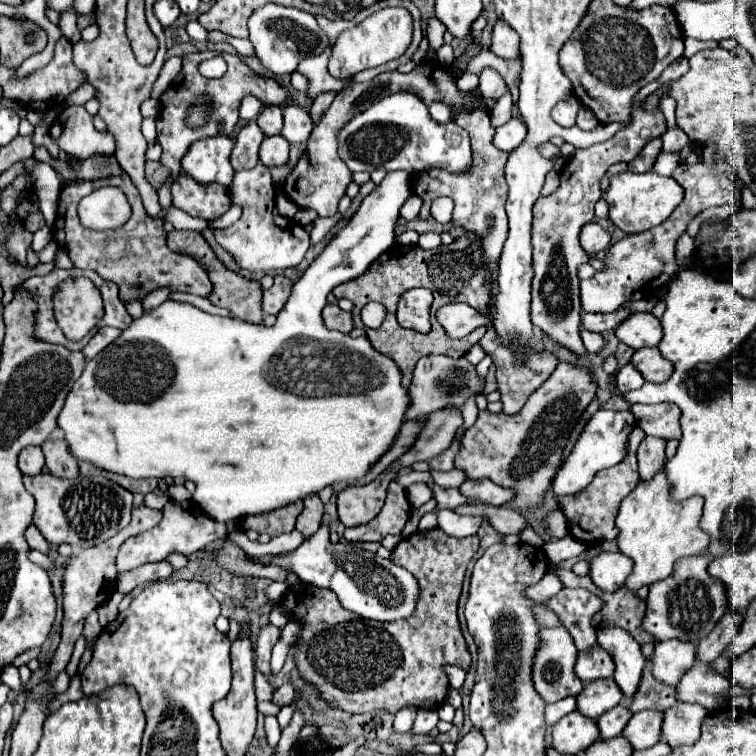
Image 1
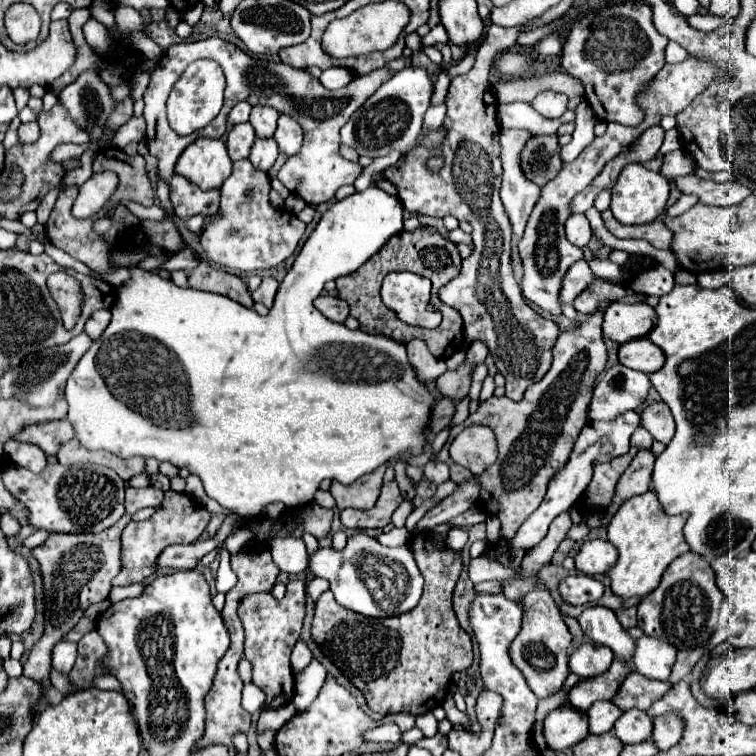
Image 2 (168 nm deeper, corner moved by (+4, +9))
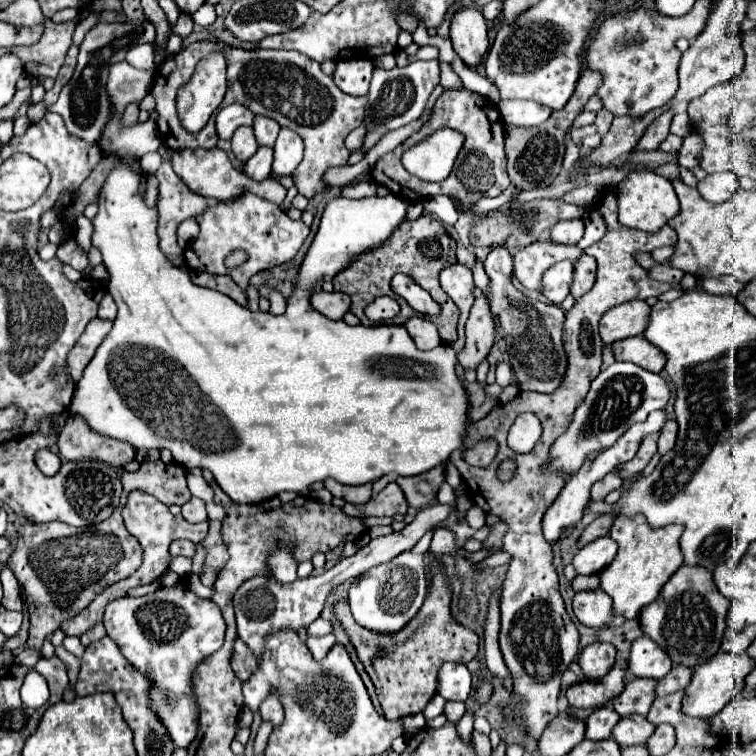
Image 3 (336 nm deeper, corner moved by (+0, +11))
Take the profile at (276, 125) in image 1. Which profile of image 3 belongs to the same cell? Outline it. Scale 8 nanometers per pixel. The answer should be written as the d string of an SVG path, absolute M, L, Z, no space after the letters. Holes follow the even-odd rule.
M255 116L253 122L253 130L255 130L255 140L259 146L273 146L277 140L277 134L281 130L281 126L265 116Z

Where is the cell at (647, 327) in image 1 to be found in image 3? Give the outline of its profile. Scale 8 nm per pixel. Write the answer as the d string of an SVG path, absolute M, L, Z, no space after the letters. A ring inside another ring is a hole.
M631 300L609 308L603 314L599 326L599 336L603 344L613 344L617 340L643 334L643 330L647 328L649 312L651 308L645 300Z

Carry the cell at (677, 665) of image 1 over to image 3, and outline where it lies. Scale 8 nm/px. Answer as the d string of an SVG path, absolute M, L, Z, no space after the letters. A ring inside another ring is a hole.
M641 636L631 646L629 670L635 678L661 680L671 670L671 658L649 636Z

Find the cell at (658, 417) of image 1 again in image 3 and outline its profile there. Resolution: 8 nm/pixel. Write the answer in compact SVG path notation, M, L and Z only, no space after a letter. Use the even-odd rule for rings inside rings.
M667 420L667 424L661 430L661 436L659 436L659 454L661 456L667 454L675 446L675 440L677 440L677 422Z

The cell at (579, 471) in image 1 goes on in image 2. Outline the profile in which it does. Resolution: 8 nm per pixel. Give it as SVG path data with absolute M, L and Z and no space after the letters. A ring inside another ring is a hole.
M629 410L627 414L621 414L621 418L613 418L613 422L587 422L573 446L573 452L567 460L567 464L551 478L549 486L547 486L547 494L545 500L541 502L541 506L523 522L523 526L517 530L517 534L507 540L507 544L511 548L521 548L521 550L531 550L535 544L539 544L549 530L549 524L555 516L559 516L561 512L569 510L585 492L585 488L591 482L593 476L593 460L599 462L611 462L617 456L623 456L629 450L629 438L635 432L635 428L639 426L639 414Z

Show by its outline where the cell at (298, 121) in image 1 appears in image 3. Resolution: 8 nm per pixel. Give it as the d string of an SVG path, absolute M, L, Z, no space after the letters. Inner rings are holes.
M281 128L273 150L273 178L291 176L291 172L295 172L295 168L303 160L303 140L293 130Z

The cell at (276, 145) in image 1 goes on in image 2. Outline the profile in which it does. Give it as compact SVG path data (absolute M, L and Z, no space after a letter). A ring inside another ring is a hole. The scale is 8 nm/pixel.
M257 138L257 140L253 142L249 160L251 160L253 166L257 166L259 170L265 170L265 172L267 172L267 170L275 164L277 154L279 154L279 146L275 146L275 140L273 140L273 138Z

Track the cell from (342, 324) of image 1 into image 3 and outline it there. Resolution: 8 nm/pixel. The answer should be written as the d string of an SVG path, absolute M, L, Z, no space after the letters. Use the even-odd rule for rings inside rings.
M315 292L311 294L311 306L331 320L341 320L345 312L349 312L351 300L343 292Z

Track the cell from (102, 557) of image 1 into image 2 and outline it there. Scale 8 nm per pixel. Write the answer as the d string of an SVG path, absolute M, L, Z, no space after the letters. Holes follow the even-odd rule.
M149 486L143 490L127 488L125 496L125 514L117 524L99 532L99 534L51 534L45 544L33 548L33 556L41 564L43 584L45 584L45 634L43 638L31 648L31 654L23 666L23 674L27 678L35 678L43 686L41 702L47 702L47 692L51 690L51 650L57 642L65 638L65 634L79 622L91 604L105 600L111 592L111 580L119 574L121 568L121 532L131 522L131 516L141 508L157 508L163 502L163 492Z

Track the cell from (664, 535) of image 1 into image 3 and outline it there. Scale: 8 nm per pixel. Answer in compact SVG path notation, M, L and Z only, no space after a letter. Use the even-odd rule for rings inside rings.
M639 514L635 518L617 516L613 518L611 526L611 538L619 544L619 552L601 574L599 574L599 586L613 598L613 614L623 616L625 620L633 620L639 616L641 608L651 604L663 584L677 572L677 568L683 564L683 554L679 548L679 536L683 532L683 526L665 526L665 528L649 528L647 520Z

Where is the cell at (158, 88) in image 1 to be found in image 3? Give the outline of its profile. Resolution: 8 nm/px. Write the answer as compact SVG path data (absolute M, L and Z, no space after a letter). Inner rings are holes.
M133 102L127 106L123 116L121 118L121 123L125 126L130 126L138 123L139 116L139 103Z

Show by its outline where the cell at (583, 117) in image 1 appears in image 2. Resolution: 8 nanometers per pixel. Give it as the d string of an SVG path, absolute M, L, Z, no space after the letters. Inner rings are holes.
M511 102L497 106L497 120L501 128L523 128L531 134L555 134L557 128L566 122L573 122L574 113L567 110L563 118L549 120L533 110L527 102Z

